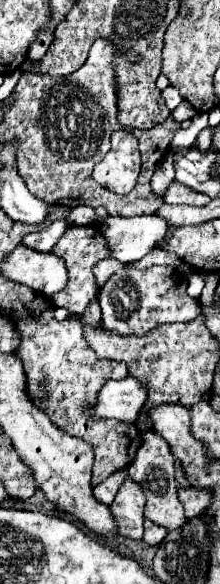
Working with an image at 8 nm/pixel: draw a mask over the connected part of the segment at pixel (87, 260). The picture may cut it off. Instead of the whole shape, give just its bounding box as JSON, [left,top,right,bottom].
[51,225,111,315]

